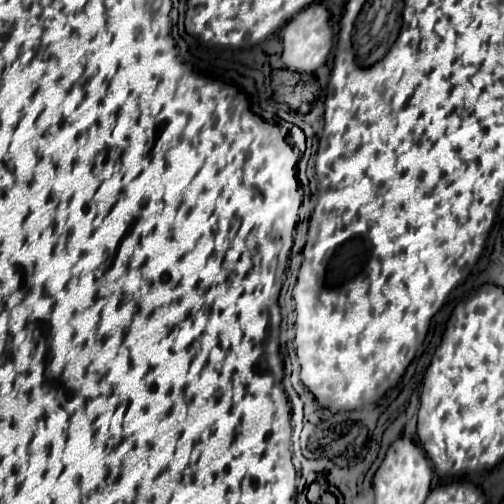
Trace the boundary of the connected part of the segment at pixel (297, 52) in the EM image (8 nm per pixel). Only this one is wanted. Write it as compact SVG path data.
M313 3L301 9L281 31L283 35L283 63L291 71L311 73L327 61L327 55L333 47L333 31L329 27L329 11L321 3Z

